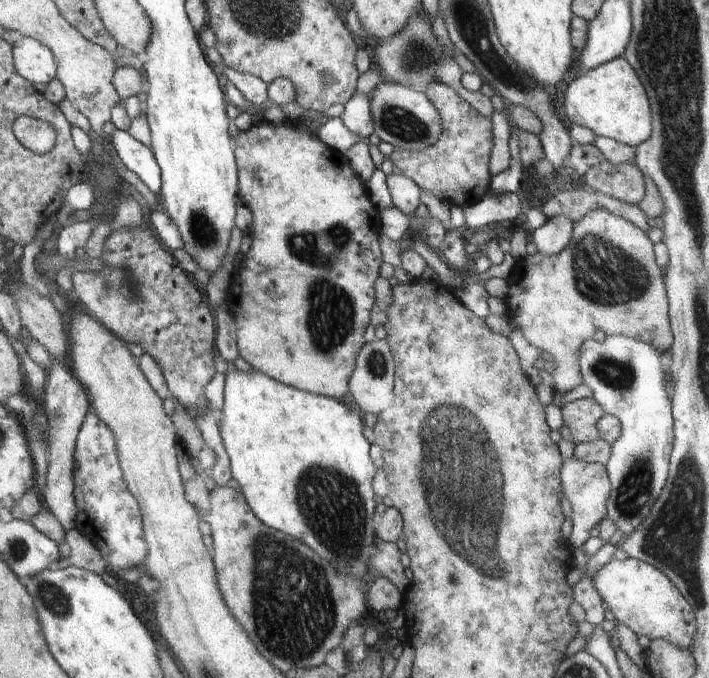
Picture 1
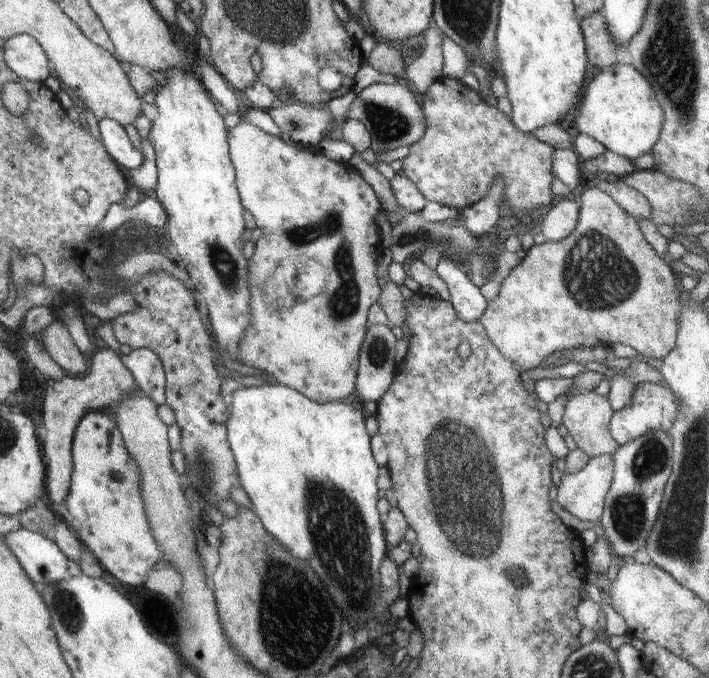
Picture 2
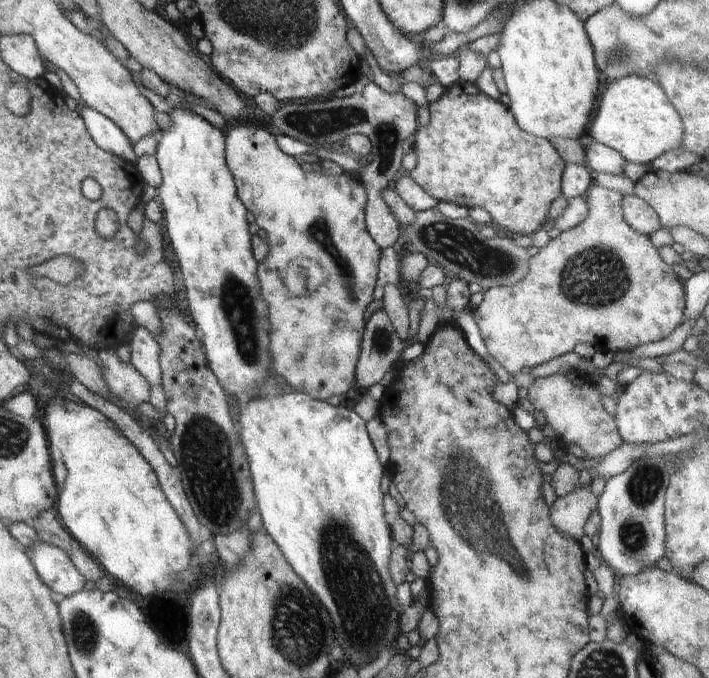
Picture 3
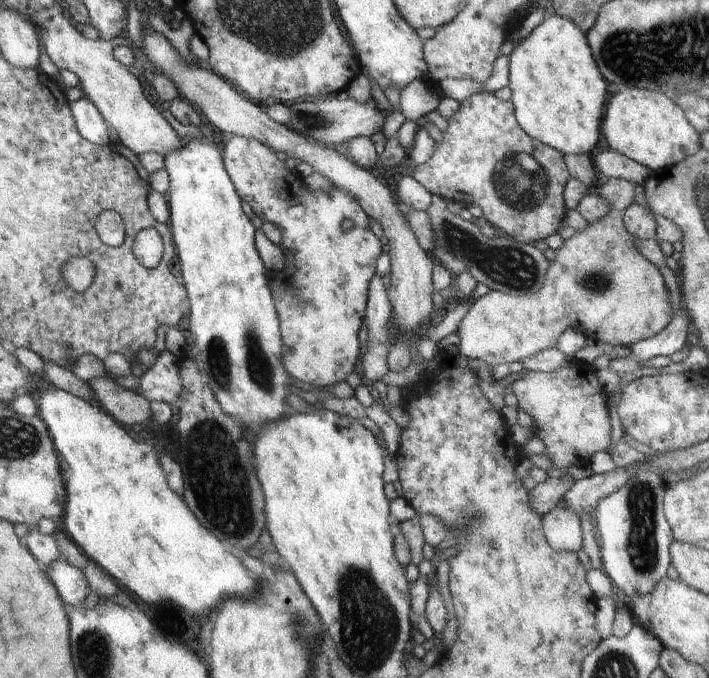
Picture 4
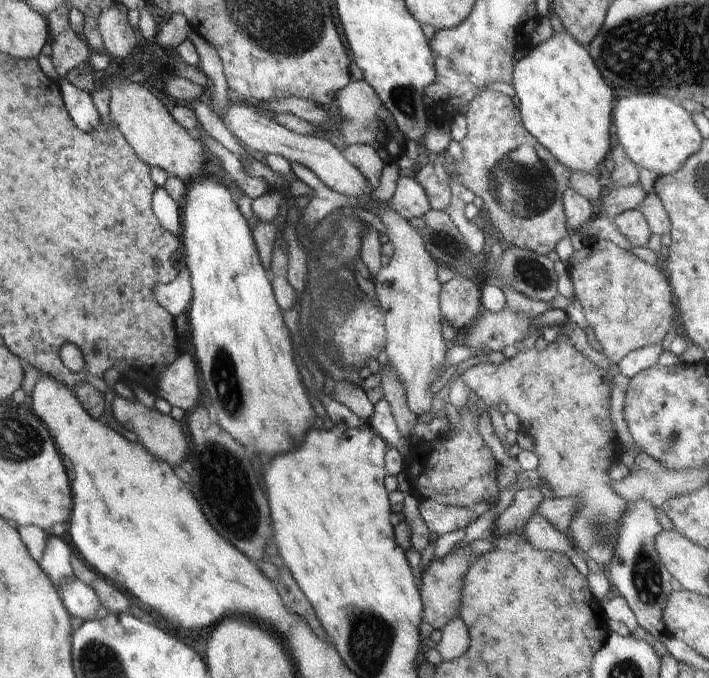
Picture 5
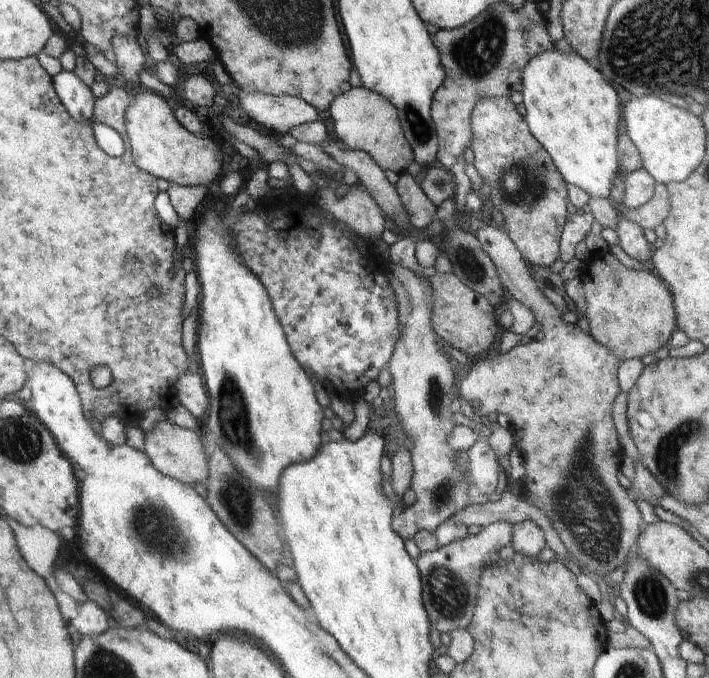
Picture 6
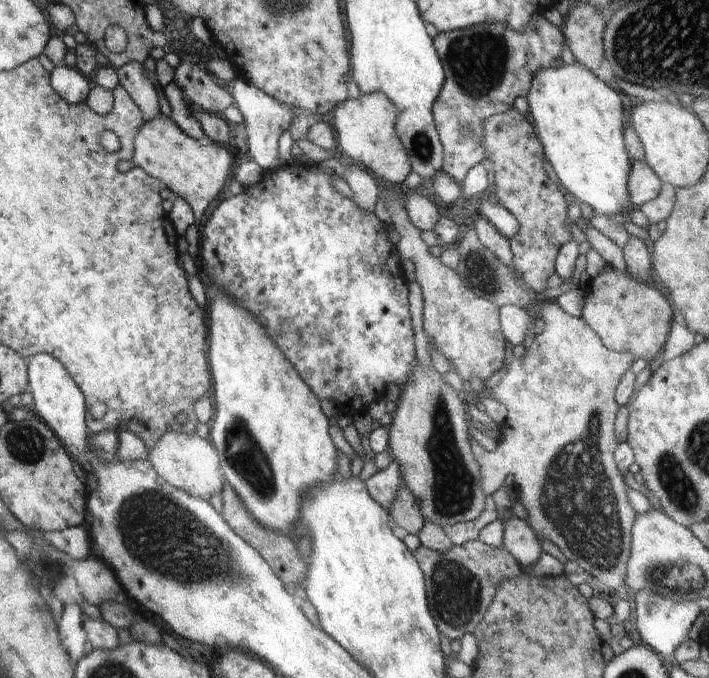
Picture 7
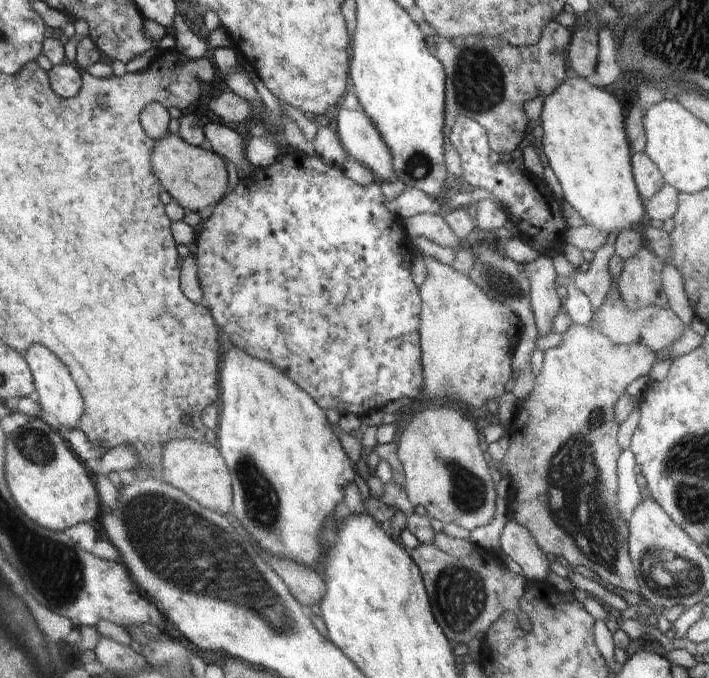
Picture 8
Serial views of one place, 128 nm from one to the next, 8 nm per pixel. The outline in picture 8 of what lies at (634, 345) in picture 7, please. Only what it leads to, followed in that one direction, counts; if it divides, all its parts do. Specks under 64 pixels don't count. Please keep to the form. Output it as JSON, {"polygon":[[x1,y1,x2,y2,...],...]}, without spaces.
{"polygon":[[615,282,610,287,610,292,606,296,606,302,600,306,600,310,592,315,592,324,601,330,601,333,614,344,640,344,650,348,652,352,656,352,659,356,663,353,670,355,674,342,680,338,682,334,682,322,680,318,671,311,671,309,660,308,660,306,646,306,640,310,630,310,626,308,626,304,622,302,618,288]]}

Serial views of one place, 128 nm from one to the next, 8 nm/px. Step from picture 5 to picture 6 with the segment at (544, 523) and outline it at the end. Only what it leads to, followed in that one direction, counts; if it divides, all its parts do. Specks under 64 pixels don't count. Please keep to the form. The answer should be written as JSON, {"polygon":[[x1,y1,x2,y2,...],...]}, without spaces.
{"polygon":[[522,521,512,525,512,547,524,556,538,557,547,546,544,531,534,521]]}

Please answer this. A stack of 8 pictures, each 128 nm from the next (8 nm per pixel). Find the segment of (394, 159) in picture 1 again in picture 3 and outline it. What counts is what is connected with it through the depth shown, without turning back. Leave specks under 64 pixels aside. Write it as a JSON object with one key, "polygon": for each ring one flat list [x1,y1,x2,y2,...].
{"polygon":[[458,80,445,89,436,102,429,104,429,122,413,136,413,151,418,162,410,171,412,180,436,201,469,210,482,208,494,223,506,228,509,235,530,236,540,230,548,220,553,200,561,194,561,175,565,168,552,142,520,129,509,108,487,97,475,84]]}

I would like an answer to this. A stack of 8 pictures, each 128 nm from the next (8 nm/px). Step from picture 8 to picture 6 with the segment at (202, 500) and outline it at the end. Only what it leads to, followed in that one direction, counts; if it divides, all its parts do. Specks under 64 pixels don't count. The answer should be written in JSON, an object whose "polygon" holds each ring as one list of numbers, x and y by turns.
{"polygon":[[164,420,158,422,150,432,144,431,144,451,148,455,152,466,174,480,180,480,188,486,195,486,198,482,204,482,208,476,208,455,204,450,200,436,192,429,184,429,176,424]]}

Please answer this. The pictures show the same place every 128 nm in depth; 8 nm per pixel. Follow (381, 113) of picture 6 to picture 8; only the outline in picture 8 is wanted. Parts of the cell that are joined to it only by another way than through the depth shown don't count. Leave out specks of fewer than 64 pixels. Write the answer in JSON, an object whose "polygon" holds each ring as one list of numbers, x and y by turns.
{"polygon":[[339,106,336,130,342,148,349,158,356,159,370,168,379,183,394,180,396,174,392,166,390,148,380,138,380,132,376,130,364,108,349,110]]}

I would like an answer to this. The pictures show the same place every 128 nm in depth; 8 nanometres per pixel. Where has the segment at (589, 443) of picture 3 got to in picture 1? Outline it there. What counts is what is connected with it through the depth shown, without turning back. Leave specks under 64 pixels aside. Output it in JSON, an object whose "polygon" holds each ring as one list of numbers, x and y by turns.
{"polygon":[[574,400,561,410,564,423,570,429,575,444,588,443,599,438,596,424,604,412,594,400]]}

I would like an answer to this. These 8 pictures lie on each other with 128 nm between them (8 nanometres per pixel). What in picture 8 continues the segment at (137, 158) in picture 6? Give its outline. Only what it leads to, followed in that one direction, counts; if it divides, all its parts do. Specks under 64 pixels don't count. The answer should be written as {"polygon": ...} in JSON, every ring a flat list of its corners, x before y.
{"polygon":[[170,133,155,142,150,154,150,170,161,182,162,189,170,194,185,211,205,215,226,194,228,176,223,158,214,151,192,146]]}

